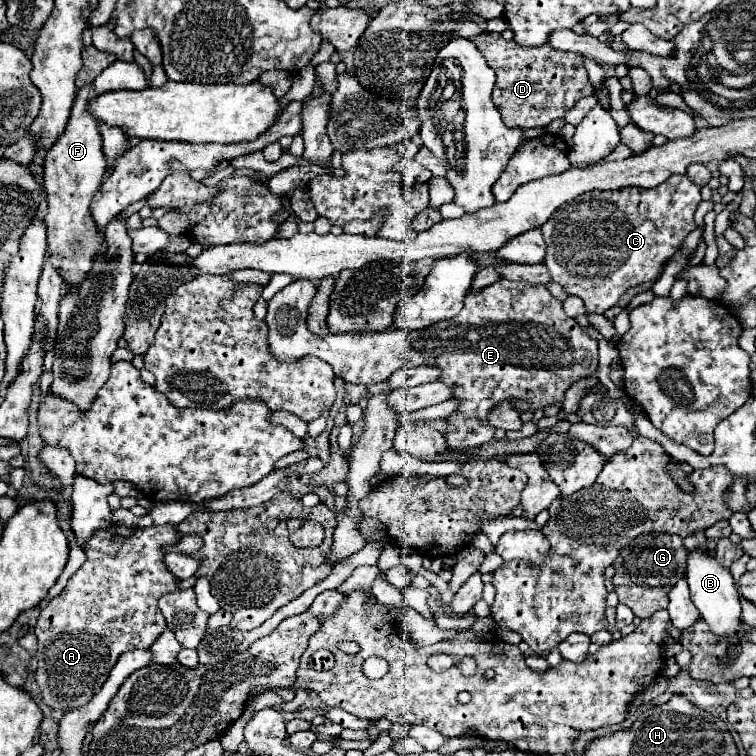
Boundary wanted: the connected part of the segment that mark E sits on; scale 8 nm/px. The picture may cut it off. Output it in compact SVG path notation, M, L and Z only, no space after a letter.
M294 281L282 291L278 291L268 301L266 325L268 325L268 345L270 355L280 363L292 363L306 355L314 355L326 361L334 373L350 383L380 383L386 381L394 371L402 367L418 367L418 365L434 365L442 369L442 377L438 381L446 381L454 389L454 397L460 399L458 411L470 417L482 419L488 425L490 409L502 399L514 399L516 407L522 411L536 411L550 403L562 403L564 393L578 379L588 377L598 367L598 341L588 337L588 333L570 317L566 317L562 309L562 301L550 295L550 291L542 285L526 285L526 281L496 281L486 287L482 293L468 293L464 299L464 309L452 317L450 321L442 321L432 325L430 329L420 329L418 333L404 333L398 329L388 329L380 333L328 333L326 337L314 335L306 325L308 305L316 295L316 287L310 281Z

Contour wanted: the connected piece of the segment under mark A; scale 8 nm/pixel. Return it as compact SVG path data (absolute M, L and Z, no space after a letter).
M112 525L90 537L86 545L86 563L72 575L64 591L52 599L40 613L34 627L38 637L38 669L36 683L42 693L42 701L52 711L70 711L86 705L98 689L102 689L110 669L116 665L118 657L132 649L150 649L158 635L166 629L166 619L158 609L158 599L176 589L176 577L164 565L164 545L176 543L176 527L124 527Z

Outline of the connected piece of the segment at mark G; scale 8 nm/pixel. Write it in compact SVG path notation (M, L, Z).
M648 533L636 537L630 541L630 545L618 551L616 561L612 563L616 569L612 581L620 603L628 605L638 619L648 619L652 613L666 609L668 591L684 577L686 559L688 549L682 545L682 539L678 535Z

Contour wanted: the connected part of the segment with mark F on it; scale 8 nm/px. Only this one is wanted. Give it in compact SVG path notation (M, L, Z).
M82 87L78 91L66 131L58 137L44 161L44 191L48 195L48 211L44 217L48 225L46 243L50 257L54 257L54 263L58 263L54 269L58 269L66 289L74 289L74 285L80 285L86 277L90 277L92 259L100 253L104 255L108 249L104 231L98 229L90 215L90 201L102 187L106 173L110 175L112 169L102 155L102 135L98 131L98 121L86 113L88 93L90 87Z

